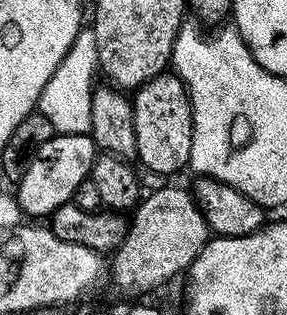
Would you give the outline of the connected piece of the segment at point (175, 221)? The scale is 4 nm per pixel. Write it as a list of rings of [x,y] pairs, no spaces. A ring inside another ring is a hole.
[[[158,188],[141,197],[137,208],[133,209],[132,219],[126,229],[124,242],[113,253],[114,265],[109,265],[108,272],[114,275],[114,284],[122,292],[146,292],[149,288],[158,288],[169,282],[173,276],[187,271],[194,259],[204,250],[207,240],[211,239],[210,227],[204,214],[198,209],[198,201],[189,191],[182,188]]]

